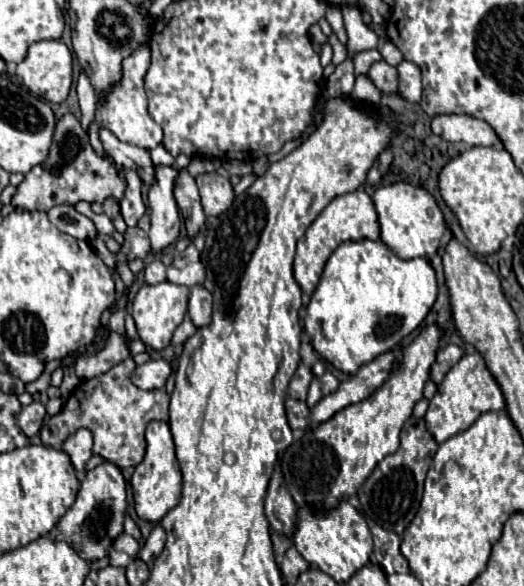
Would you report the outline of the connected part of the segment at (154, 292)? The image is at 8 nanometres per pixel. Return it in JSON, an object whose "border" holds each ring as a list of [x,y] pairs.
{"border":[[[161,282],[155,286],[145,284],[133,298],[131,302],[131,316],[135,320],[137,326],[137,334],[141,338],[143,344],[147,344],[153,350],[163,350],[169,346],[175,328],[181,324],[181,320],[185,318],[185,310],[187,310],[187,298],[189,298],[189,288],[185,286],[177,286],[171,282]]]}

